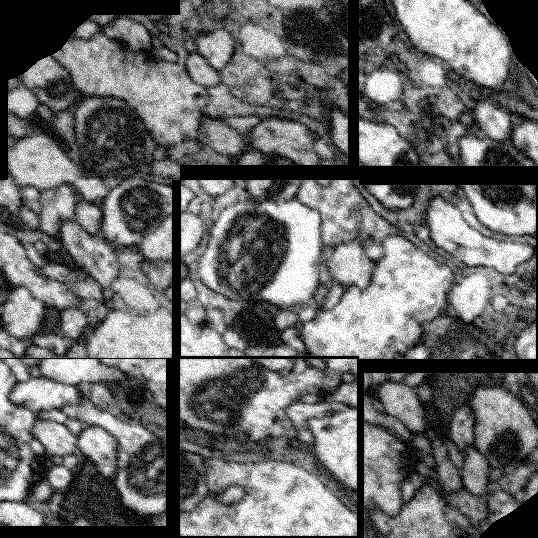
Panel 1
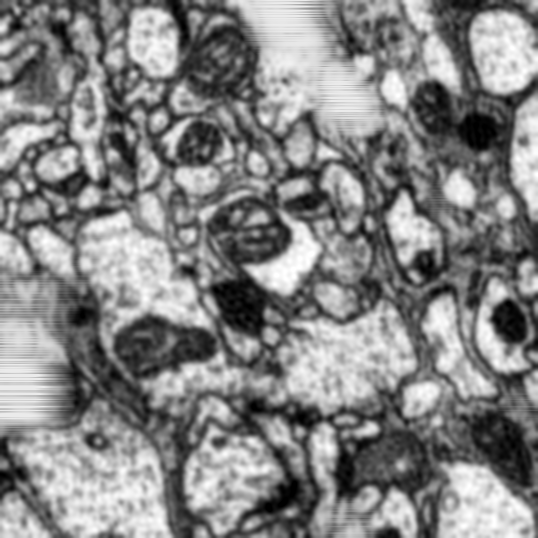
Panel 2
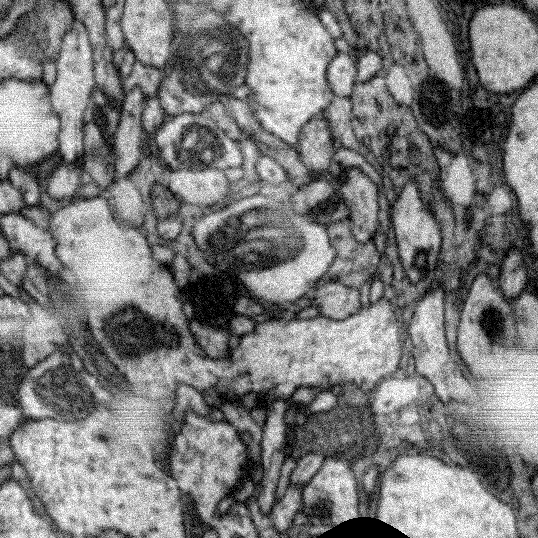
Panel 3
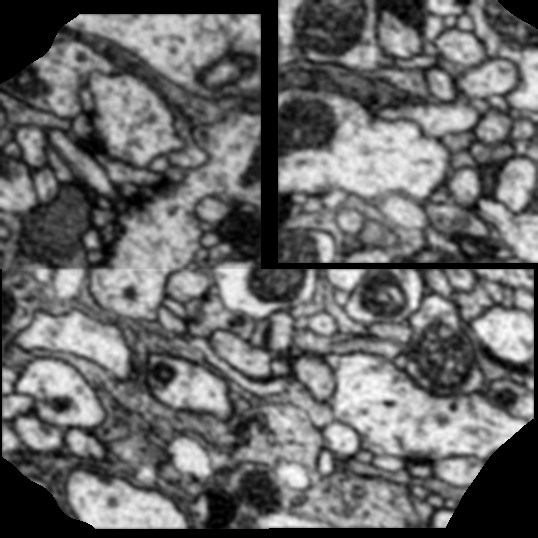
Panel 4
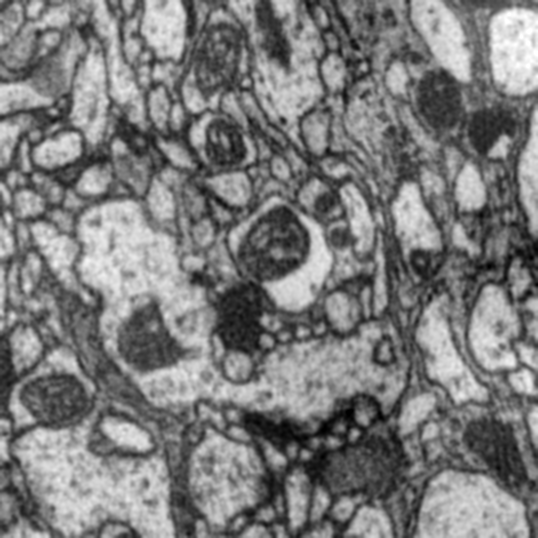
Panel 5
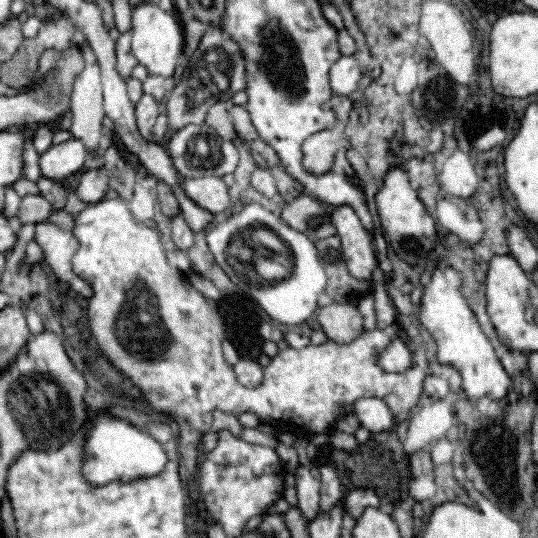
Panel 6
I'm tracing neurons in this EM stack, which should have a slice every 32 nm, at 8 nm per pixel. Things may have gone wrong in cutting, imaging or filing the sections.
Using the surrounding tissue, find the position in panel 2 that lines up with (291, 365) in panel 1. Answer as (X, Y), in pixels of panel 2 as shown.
(251, 357)

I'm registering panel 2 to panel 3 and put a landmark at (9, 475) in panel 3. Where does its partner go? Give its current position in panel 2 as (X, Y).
(12, 486)

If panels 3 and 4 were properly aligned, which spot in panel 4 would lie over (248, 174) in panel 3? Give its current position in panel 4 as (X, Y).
(333, 306)

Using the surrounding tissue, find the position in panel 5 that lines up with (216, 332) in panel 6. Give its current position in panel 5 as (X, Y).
(210, 328)

